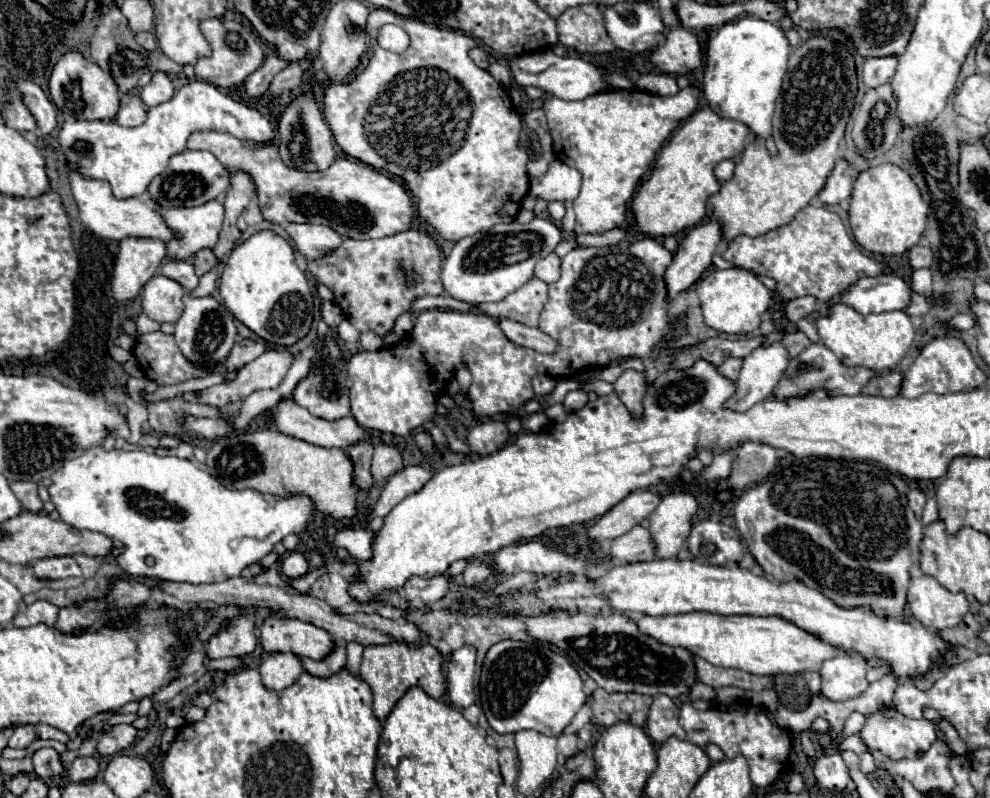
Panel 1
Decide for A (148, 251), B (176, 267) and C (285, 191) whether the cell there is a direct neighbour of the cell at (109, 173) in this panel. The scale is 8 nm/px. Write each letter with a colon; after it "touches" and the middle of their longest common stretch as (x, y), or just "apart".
A: apart
B: apart
C: touches (228, 133)

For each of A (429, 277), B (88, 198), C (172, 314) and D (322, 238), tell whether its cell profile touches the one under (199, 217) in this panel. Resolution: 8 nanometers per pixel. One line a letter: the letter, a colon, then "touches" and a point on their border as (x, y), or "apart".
A: apart
B: touches (170, 227)
C: apart
D: apart

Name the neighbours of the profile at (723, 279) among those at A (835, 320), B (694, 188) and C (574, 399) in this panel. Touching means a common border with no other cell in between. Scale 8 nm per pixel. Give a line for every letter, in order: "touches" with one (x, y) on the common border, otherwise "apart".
A: apart
B: apart
C: apart

